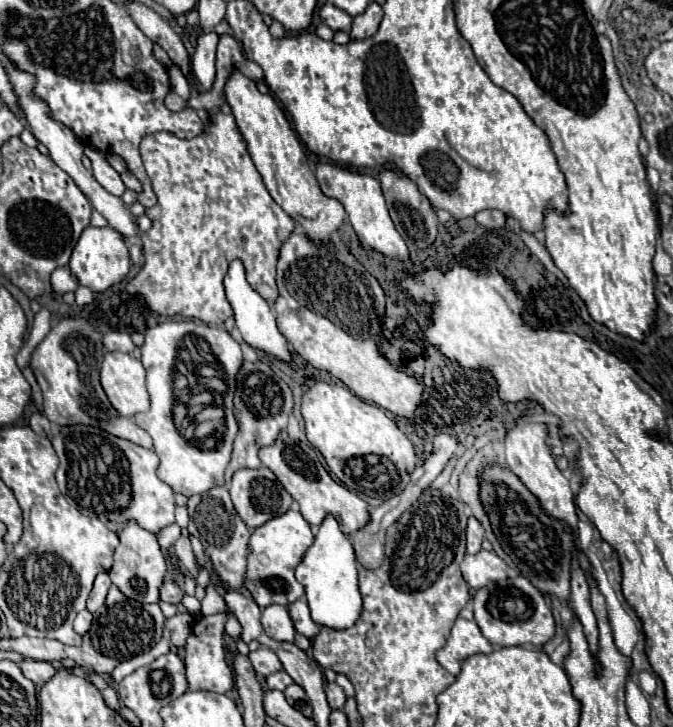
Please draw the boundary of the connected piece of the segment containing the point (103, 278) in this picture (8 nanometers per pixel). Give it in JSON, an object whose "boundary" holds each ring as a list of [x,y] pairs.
{"boundary":[[[87,227],[81,233],[81,237],[73,249],[71,261],[69,261],[69,267],[77,275],[79,283],[89,287],[95,293],[105,291],[111,285],[123,281],[123,277],[129,273],[129,265],[131,265],[131,259],[129,259],[127,241],[113,227],[101,227],[101,229],[99,227]]]}

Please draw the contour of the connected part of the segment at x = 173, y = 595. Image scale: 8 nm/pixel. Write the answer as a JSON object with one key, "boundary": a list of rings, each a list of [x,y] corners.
{"boundary":[[[165,579],[163,587],[161,587],[161,591],[159,591],[159,599],[161,599],[161,601],[167,601],[167,603],[177,605],[177,603],[181,601],[181,597],[183,597],[181,587],[179,587],[173,579]]]}

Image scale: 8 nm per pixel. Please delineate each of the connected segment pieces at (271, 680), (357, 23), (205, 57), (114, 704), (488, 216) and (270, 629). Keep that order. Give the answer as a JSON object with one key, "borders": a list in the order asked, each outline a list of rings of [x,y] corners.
{"borders":[[[[277,671],[277,673],[271,673],[271,675],[265,679],[265,683],[267,683],[267,689],[285,691],[285,687],[293,683],[293,679],[291,679],[285,671]]],[[[369,3],[369,7],[365,9],[365,13],[357,15],[353,19],[353,29],[349,33],[349,37],[355,41],[355,39],[367,39],[367,37],[373,37],[381,25],[381,19],[383,19],[383,9],[381,5],[377,3]]],[[[203,31],[197,37],[197,45],[193,49],[193,73],[205,89],[211,89],[215,79],[215,47],[219,35],[215,31]]],[[[107,685],[105,689],[103,689],[103,699],[105,699],[105,703],[111,707],[111,709],[115,709],[115,711],[119,711],[121,709],[121,703],[119,703],[119,695],[117,695],[117,691],[115,691],[115,687],[113,685]]],[[[493,209],[493,211],[479,211],[475,215],[475,219],[477,219],[479,225],[483,225],[487,229],[499,229],[499,227],[505,225],[505,215],[501,211],[497,211],[497,209]]],[[[269,605],[261,611],[261,623],[269,637],[277,641],[295,641],[295,627],[287,607]]]]}

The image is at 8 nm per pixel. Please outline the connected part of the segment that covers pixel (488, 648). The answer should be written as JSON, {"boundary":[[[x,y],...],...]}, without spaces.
{"boundary":[[[457,619],[447,643],[437,651],[437,661],[453,675],[459,675],[461,661],[475,653],[491,653],[493,645],[483,637],[475,621]]]}

